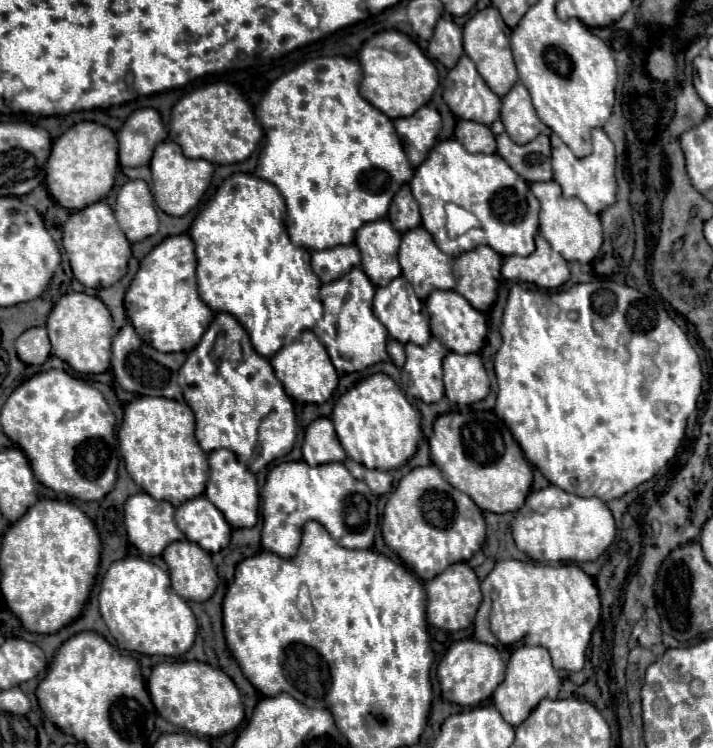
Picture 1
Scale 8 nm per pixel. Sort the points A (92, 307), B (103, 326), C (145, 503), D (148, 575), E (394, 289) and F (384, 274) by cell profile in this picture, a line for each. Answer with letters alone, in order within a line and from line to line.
A B
C
D
E
F

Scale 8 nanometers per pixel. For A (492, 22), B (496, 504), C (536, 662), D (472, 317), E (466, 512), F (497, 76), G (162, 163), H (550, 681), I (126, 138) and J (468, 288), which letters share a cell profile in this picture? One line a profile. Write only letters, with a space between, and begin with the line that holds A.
A F
B
C H
D
E
G
I
J

